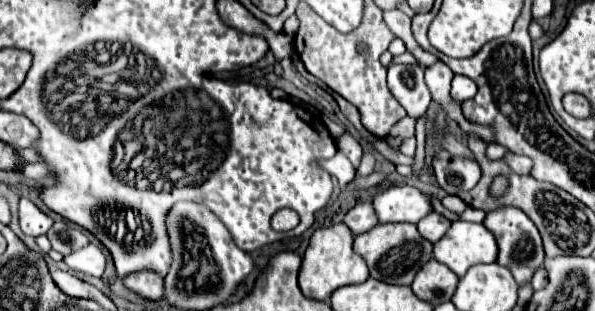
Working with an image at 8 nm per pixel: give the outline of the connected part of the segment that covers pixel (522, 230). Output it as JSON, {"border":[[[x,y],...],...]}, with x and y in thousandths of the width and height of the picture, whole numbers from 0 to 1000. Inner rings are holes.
{"border":[[[839,662],[835,675],[822,682],[815,695],[815,714],[812,714],[825,746],[829,759],[835,765],[835,785],[839,785],[839,830],[835,830],[835,849],[855,862],[866,887],[866,900],[872,913],[879,907],[889,907],[896,875],[913,849],[913,785],[909,785],[909,759],[906,759],[906,740],[899,733],[899,720],[889,707],[889,695],[882,682],[876,682],[872,669],[866,662]]]}

